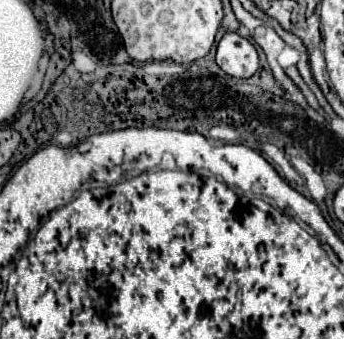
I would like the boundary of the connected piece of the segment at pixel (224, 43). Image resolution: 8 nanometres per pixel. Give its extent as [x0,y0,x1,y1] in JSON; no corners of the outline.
[216,33,260,79]

